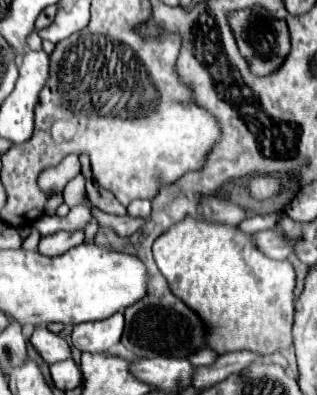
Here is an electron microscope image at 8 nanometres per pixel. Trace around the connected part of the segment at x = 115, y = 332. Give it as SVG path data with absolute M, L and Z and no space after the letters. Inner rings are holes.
M114 313L108 319L80 323L72 329L72 345L86 353L102 353L110 351L114 345L120 343L124 329L124 315Z

